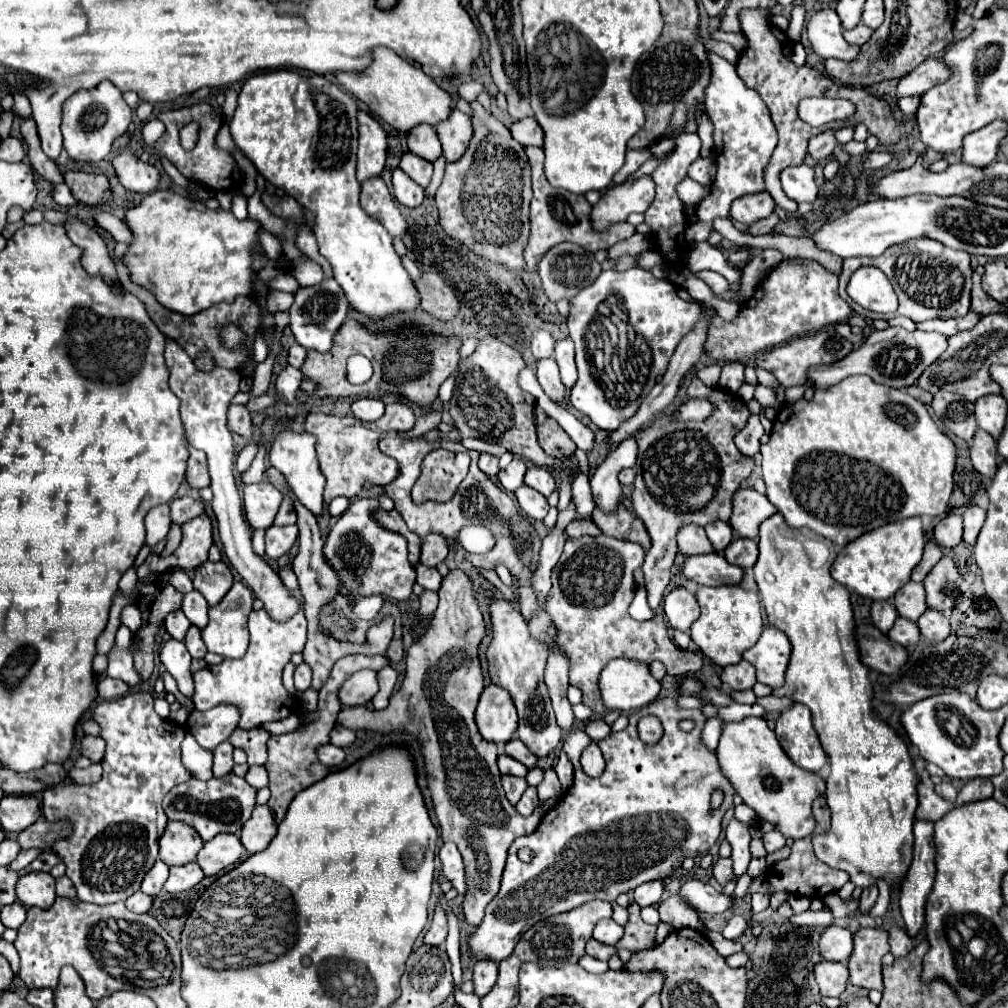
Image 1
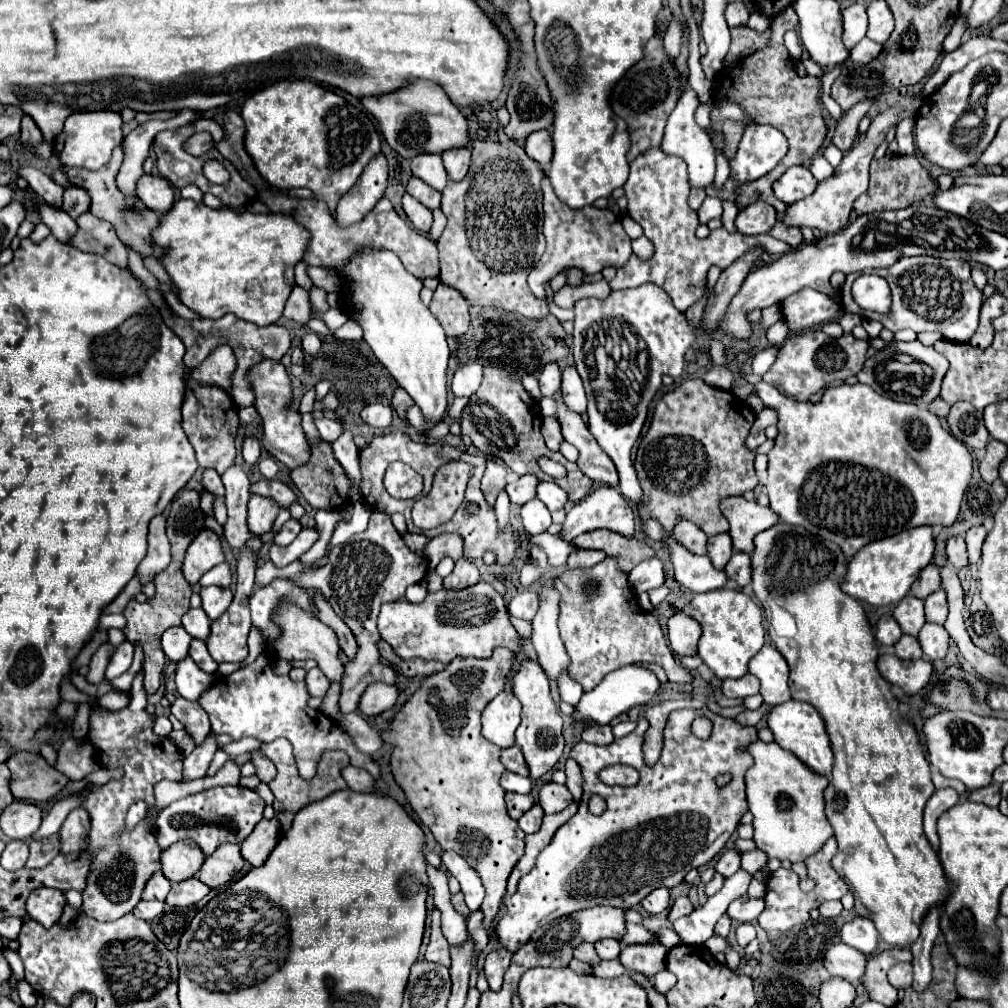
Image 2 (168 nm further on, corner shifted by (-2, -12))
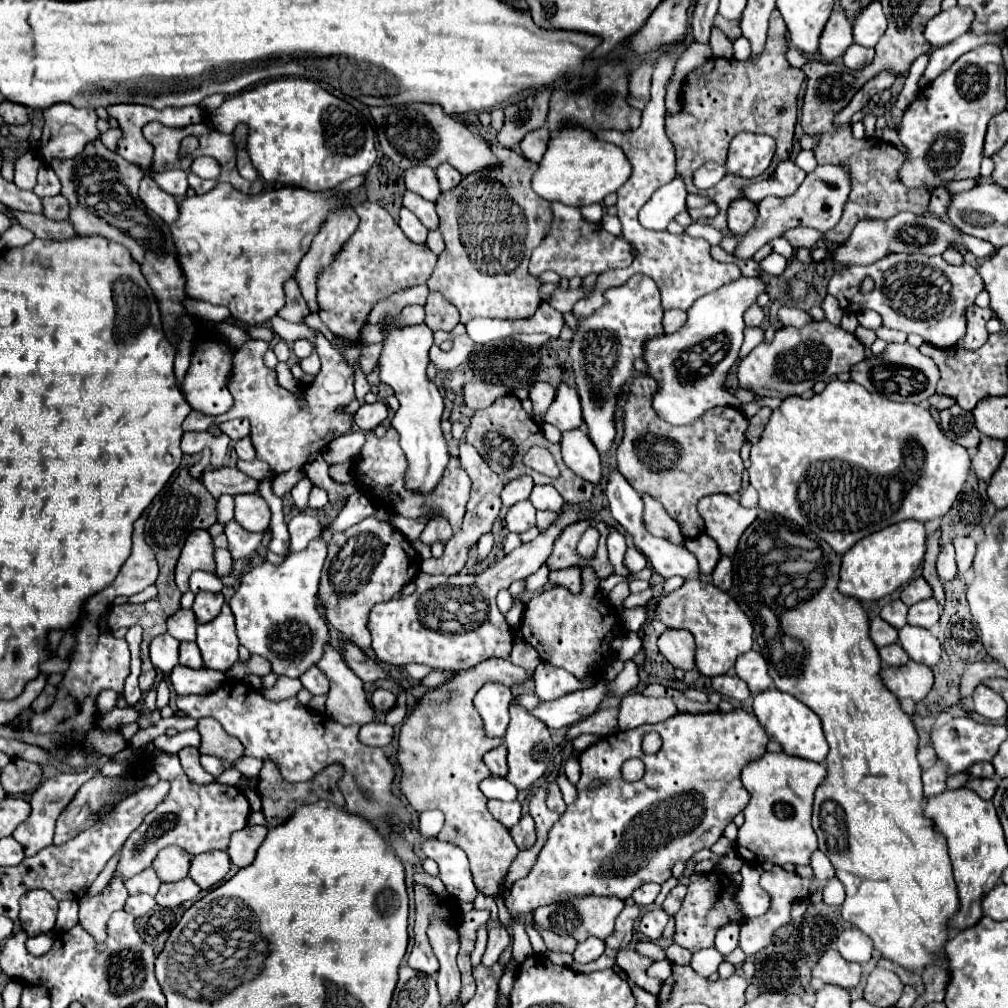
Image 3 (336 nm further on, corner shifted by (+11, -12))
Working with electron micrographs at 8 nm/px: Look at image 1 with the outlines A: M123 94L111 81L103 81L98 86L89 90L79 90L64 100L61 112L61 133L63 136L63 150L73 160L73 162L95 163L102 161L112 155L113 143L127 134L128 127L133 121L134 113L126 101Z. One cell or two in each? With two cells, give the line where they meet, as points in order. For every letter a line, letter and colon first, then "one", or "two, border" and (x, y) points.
A: one

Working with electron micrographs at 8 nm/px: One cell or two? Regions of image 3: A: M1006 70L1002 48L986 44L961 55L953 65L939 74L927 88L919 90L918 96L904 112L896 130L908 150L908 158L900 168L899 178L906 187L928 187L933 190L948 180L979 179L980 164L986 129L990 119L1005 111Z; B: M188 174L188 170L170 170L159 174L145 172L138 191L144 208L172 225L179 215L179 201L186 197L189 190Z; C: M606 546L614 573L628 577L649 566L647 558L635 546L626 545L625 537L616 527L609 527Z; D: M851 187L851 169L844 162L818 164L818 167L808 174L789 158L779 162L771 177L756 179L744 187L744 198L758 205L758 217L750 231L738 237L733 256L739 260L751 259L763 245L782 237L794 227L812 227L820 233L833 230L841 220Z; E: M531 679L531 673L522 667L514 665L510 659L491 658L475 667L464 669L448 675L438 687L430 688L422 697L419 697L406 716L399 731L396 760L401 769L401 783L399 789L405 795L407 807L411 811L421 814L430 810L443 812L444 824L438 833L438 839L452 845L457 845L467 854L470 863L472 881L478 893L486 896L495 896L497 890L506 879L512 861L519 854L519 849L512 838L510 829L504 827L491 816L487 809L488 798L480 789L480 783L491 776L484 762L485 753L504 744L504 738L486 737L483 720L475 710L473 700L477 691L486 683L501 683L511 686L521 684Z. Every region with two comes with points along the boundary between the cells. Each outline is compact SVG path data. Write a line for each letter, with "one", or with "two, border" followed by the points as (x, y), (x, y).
A: one
B: two, border (150, 173), (149, 175), (153, 181), (178, 201)
C: two, border (628, 547), (623, 556), (623, 565), (630, 573)
D: two, border (806, 174), (803, 181), (792, 194), (782, 197), (765, 197), (757, 204)
E: one

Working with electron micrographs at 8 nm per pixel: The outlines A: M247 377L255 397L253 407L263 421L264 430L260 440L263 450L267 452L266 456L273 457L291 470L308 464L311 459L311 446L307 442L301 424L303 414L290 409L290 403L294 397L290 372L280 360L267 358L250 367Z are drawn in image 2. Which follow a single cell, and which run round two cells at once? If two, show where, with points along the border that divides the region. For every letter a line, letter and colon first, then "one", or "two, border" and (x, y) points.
A: one

